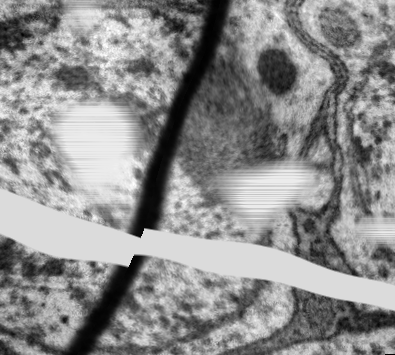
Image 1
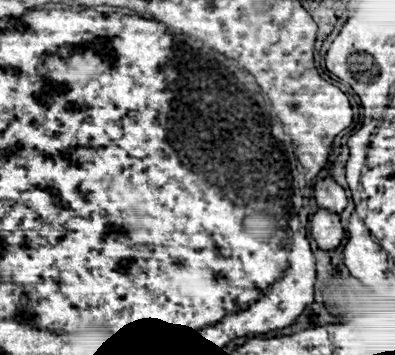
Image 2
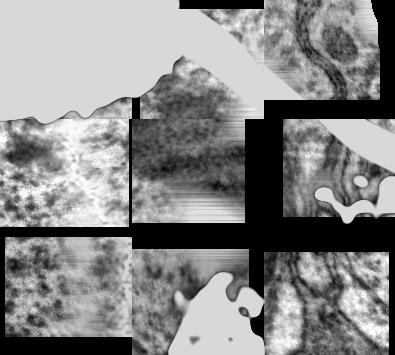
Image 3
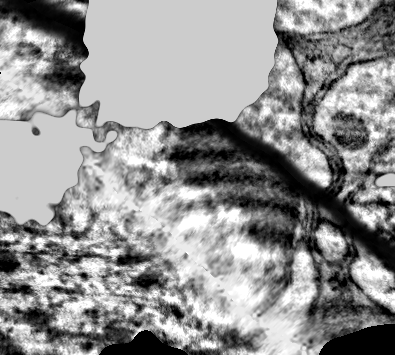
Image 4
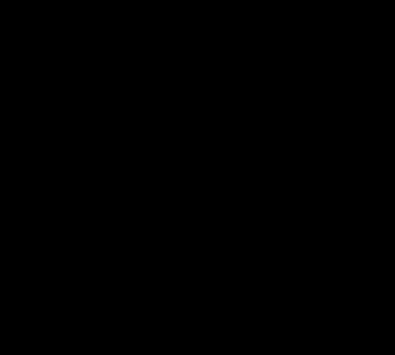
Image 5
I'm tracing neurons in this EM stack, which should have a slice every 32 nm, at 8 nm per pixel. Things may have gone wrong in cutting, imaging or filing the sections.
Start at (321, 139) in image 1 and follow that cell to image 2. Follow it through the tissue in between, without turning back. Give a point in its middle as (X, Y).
(329, 196)

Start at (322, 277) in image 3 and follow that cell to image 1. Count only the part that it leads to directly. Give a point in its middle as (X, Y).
(315, 191)

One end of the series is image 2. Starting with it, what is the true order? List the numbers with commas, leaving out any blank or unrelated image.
2, 4, 3, 1

